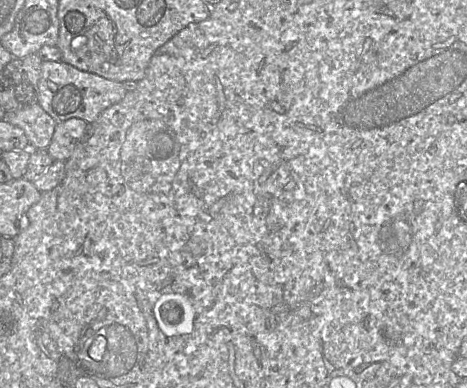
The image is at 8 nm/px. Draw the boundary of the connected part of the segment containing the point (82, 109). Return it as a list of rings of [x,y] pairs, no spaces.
[[[43,61],[38,84],[38,104],[56,122],[79,118],[91,123],[106,108],[121,101],[126,93],[127,90],[121,82],[79,70],[63,61]]]

